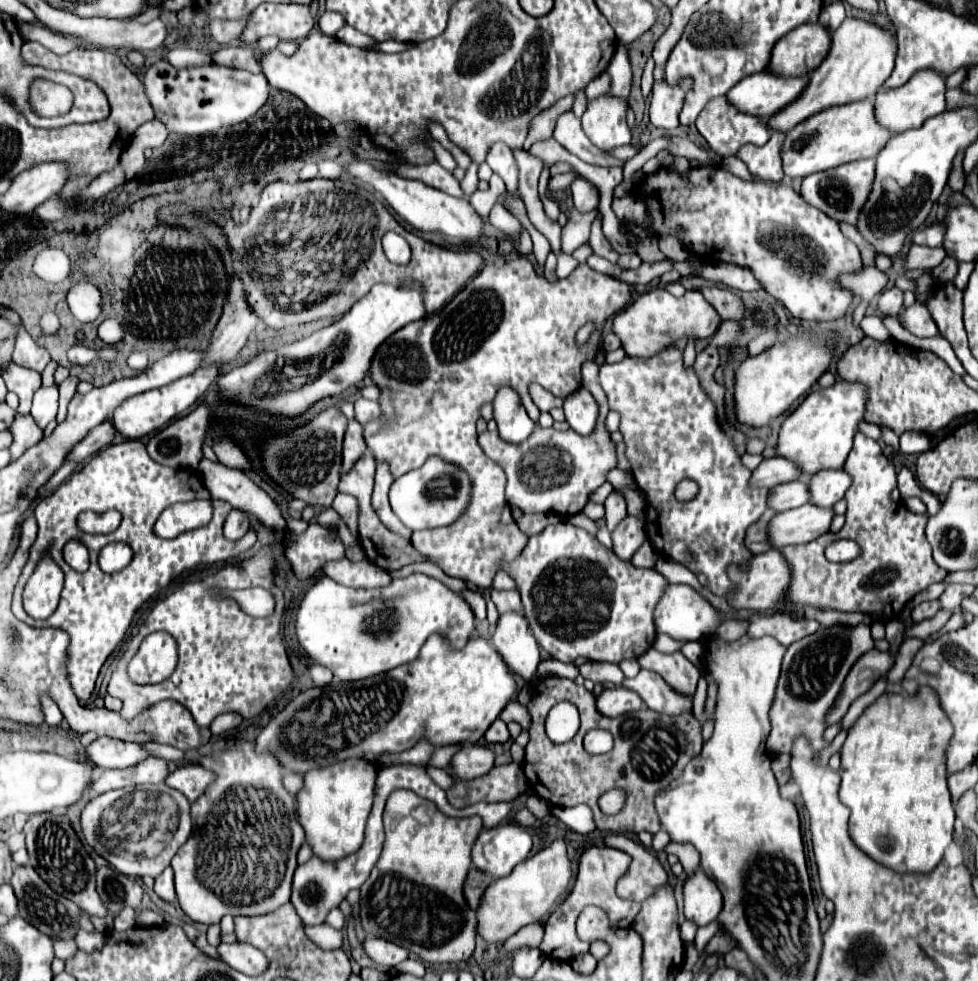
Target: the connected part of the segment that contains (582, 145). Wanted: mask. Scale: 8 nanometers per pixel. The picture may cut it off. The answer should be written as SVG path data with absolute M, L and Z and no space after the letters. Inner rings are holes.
M565 112L563 116L559 116L557 120L557 126L555 126L555 132L553 132L553 138L563 146L567 148L571 154L579 156L581 160L589 162L589 164L597 164L597 166L619 166L623 168L625 162L611 156L611 154L605 154L605 152L597 152L597 148L593 148L593 144L589 142L589 138L585 136L583 128L581 128L581 122L573 116L573 112Z

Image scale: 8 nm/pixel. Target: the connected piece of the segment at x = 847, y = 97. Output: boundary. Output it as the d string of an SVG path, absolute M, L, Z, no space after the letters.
M847 18L833 32L833 48L829 50L829 58L821 62L821 66L811 74L813 80L805 90L805 96L793 108L787 108L781 116L771 116L769 124L773 130L791 130L801 120L825 110L829 106L847 104L863 98L873 98L885 80L891 76L897 58L897 38L891 28L883 28L877 22L863 18Z

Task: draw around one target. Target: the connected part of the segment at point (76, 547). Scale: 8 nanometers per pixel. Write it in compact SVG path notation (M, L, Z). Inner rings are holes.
M69 540L63 548L63 556L65 556L65 562L77 572L85 572L89 568L89 550L79 540Z

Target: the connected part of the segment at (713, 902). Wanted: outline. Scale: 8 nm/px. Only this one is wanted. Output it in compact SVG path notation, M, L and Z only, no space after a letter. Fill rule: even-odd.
M701 870L685 880L685 918L695 922L699 928L715 922L723 908L723 896L713 880Z

